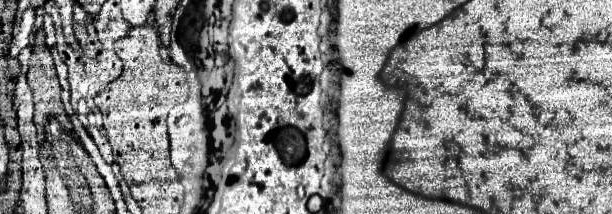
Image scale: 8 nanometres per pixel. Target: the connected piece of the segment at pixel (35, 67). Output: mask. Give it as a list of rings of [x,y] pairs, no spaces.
[[[44,30],[36,32],[32,48],[28,86],[34,96],[34,118],[50,118],[50,112],[64,112],[60,102],[60,82],[56,76],[52,54],[44,42]]]

